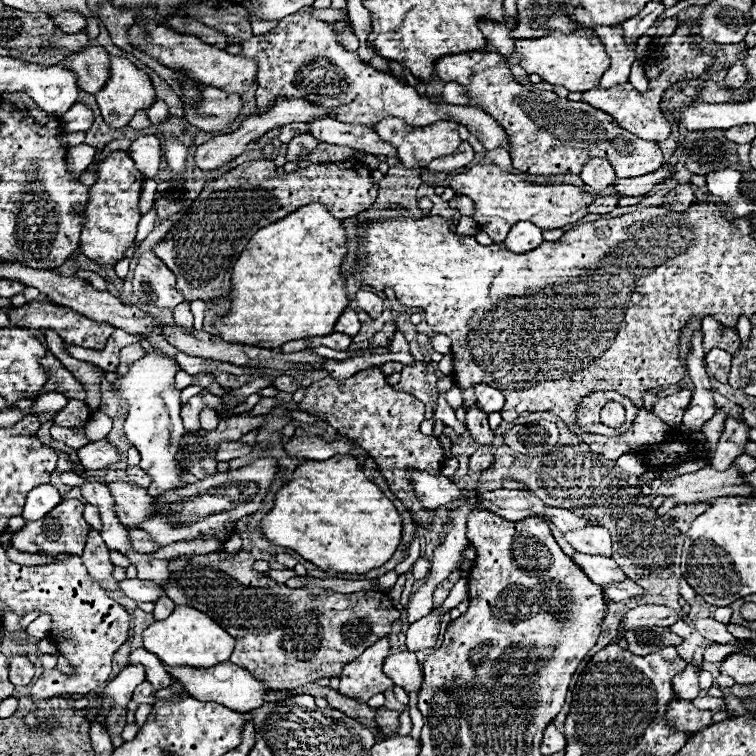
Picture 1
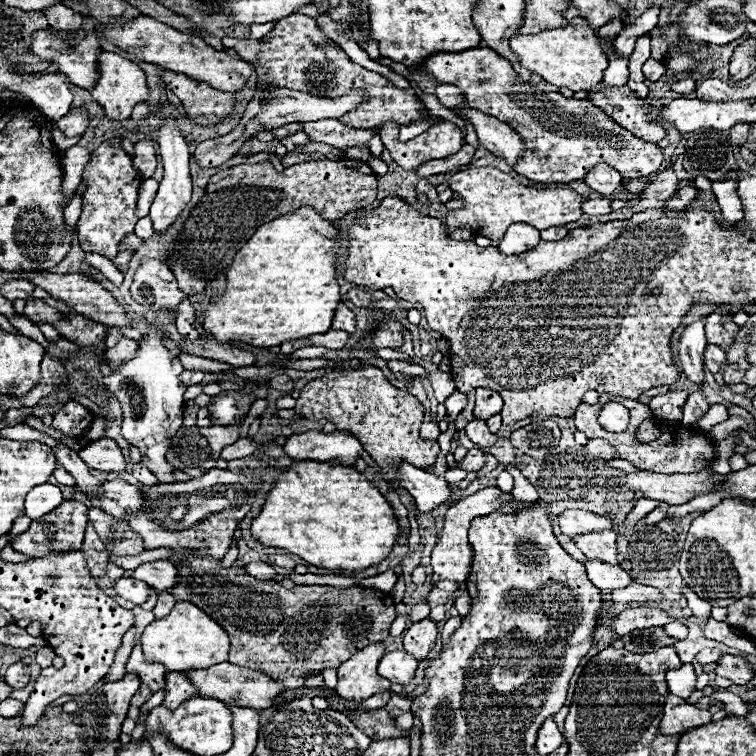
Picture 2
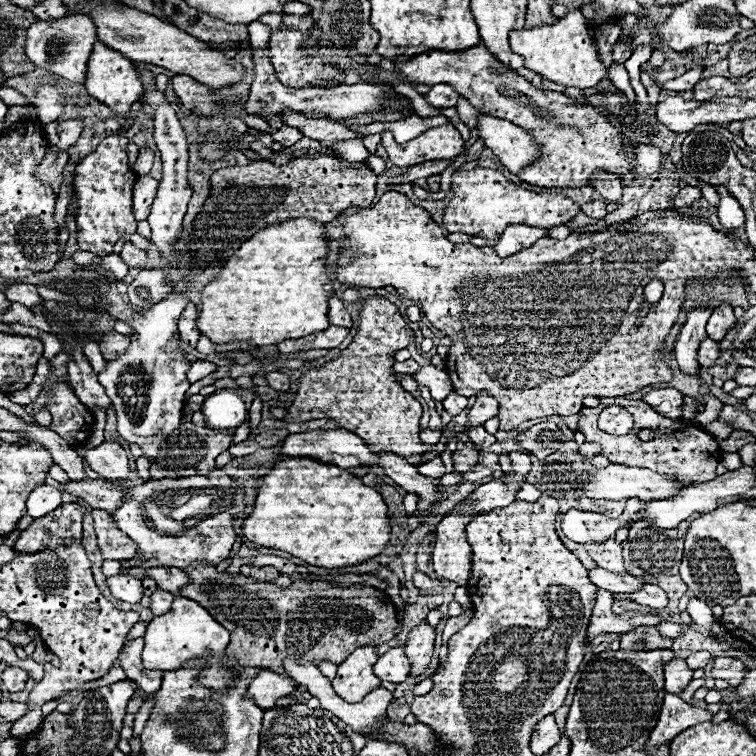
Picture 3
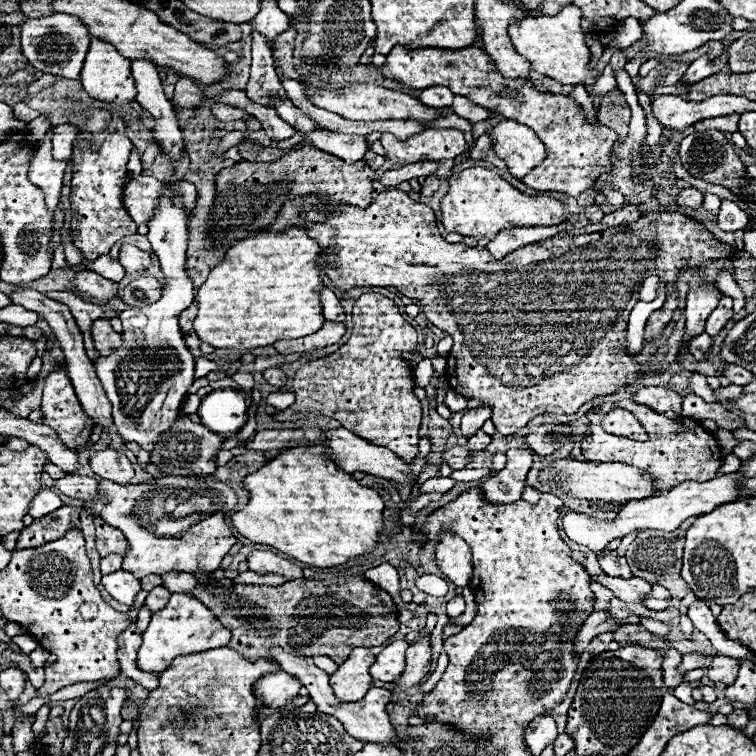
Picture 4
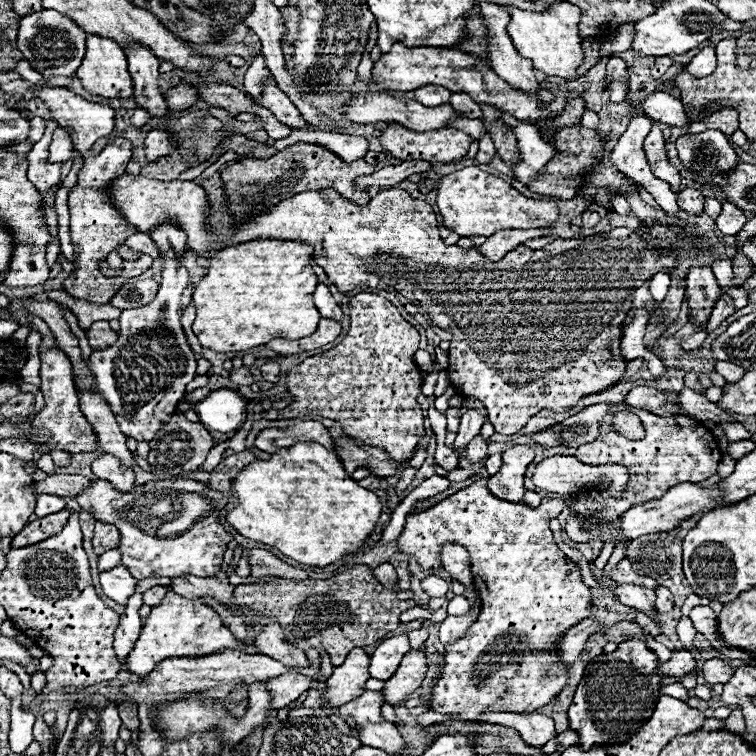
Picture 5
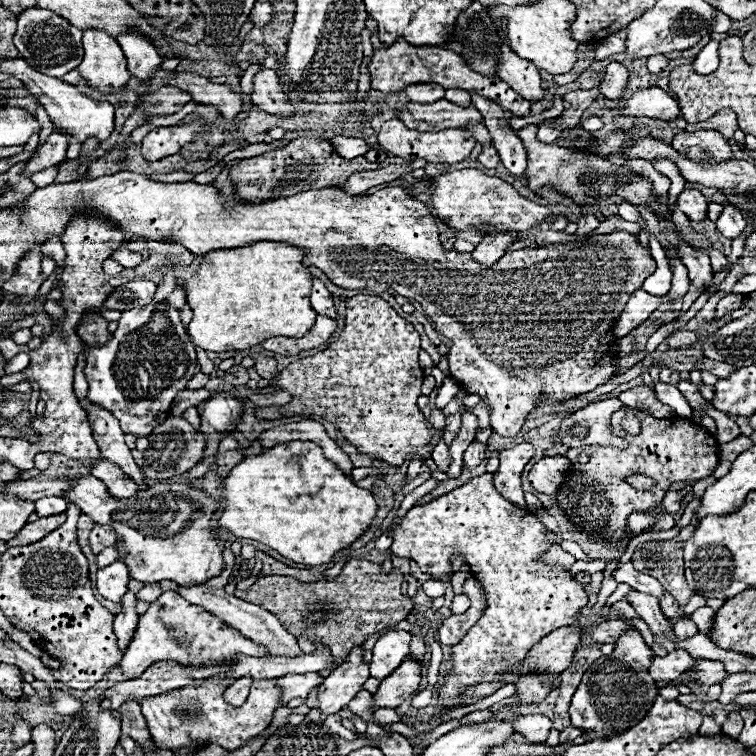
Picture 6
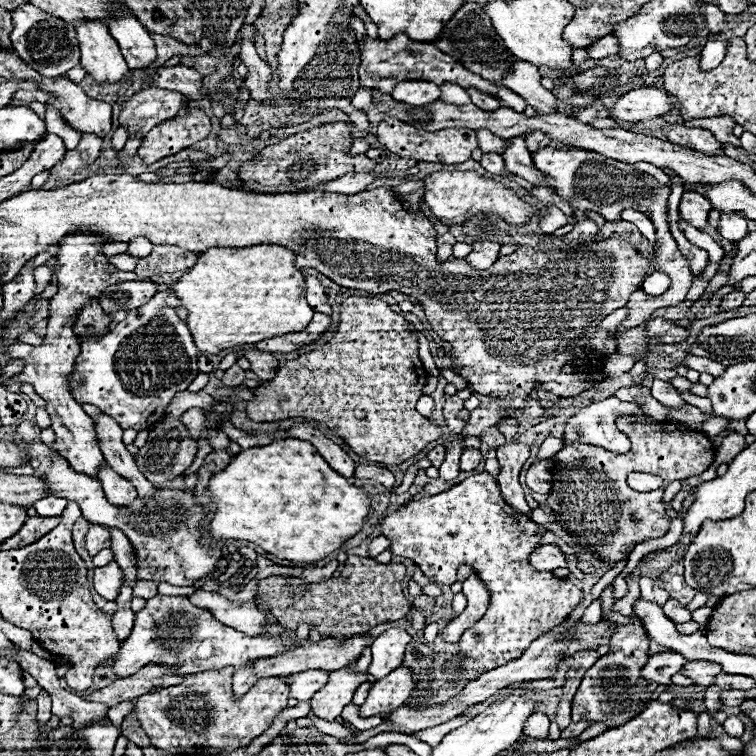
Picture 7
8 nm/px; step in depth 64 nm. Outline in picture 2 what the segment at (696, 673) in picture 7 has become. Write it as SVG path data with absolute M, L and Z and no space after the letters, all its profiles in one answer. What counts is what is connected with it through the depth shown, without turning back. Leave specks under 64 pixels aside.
M722 656L720 662L716 662L716 676L722 676L722 678L728 678L732 680L732 684L738 684L738 686L744 686L748 684L752 678L754 678L754 670L750 668L750 664L740 658L740 656Z

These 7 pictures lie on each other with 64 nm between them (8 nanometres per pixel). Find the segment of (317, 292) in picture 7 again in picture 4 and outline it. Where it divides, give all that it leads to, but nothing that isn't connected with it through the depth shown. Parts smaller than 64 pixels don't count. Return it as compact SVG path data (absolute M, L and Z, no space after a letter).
M330 288L320 290L320 304L322 304L324 318L328 318L332 322L346 322L344 308L340 306L340 300L334 296L334 292Z

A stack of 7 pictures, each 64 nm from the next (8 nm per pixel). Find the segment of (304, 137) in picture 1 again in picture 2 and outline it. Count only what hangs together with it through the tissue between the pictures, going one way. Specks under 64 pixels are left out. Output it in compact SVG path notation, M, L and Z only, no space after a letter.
M294 132L294 134L288 134L286 138L280 138L280 144L284 144L290 152L296 148L296 146L302 146L306 144L310 138L304 134L304 132Z

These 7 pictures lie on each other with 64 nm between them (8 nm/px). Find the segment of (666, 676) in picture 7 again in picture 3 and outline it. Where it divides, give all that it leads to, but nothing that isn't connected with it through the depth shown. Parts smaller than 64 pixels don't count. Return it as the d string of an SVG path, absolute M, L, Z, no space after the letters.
M694 652L694 654L690 654L686 658L686 664L688 664L688 668L696 670L696 668L704 668L710 660L712 660L712 654L710 652Z

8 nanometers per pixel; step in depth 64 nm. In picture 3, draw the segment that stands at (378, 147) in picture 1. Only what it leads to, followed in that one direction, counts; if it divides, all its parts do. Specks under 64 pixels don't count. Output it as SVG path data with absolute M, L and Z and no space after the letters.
M286 110L282 120L288 126L298 128L304 136L314 138L314 140L318 140L322 144L334 144L334 142L340 142L340 140L360 136L360 134L354 134L354 132L346 130L342 124L328 122L328 120L318 120L318 118L308 118L308 116L304 116L300 112L292 112L292 110Z

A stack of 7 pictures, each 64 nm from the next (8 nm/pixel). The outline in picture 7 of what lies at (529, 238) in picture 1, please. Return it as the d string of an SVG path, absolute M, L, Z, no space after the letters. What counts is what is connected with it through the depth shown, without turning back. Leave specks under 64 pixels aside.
M490 240L476 242L472 246L472 252L466 256L466 262L474 270L486 270L486 268L490 268L498 260L498 250L500 250L498 242L490 242Z

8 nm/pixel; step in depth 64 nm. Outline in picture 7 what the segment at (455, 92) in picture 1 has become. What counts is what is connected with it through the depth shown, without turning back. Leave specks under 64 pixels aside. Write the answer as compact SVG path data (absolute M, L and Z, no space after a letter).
M406 80L394 86L392 98L396 102L406 102L410 106L426 106L436 102L440 96L440 88L428 80Z

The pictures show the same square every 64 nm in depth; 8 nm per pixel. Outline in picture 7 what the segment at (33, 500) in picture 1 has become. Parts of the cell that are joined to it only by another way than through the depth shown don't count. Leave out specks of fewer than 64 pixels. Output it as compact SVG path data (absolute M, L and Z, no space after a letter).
M46 496L34 504L38 516L60 516L64 506L68 504L66 498L56 498L56 496Z

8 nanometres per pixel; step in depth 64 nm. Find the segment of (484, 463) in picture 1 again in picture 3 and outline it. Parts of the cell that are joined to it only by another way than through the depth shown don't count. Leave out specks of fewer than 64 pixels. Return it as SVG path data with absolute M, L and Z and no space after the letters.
M464 448L464 450L456 450L452 452L452 460L454 460L454 468L458 472L466 472L466 470L472 470L474 464L478 464L478 450L474 448Z

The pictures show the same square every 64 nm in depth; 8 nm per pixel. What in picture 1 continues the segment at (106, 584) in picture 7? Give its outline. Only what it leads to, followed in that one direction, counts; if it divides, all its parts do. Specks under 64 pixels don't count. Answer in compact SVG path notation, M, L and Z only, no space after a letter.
M138 578L120 580L120 590L136 602L156 602L162 594L160 586L156 586L154 582L148 582L148 580L138 580Z

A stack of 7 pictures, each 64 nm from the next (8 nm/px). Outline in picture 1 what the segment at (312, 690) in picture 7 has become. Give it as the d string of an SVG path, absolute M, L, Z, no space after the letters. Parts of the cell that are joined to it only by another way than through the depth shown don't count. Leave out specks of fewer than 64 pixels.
M222 662L222 664L216 664L212 668L170 668L166 666L168 674L178 678L188 694L192 698L200 698L202 702L220 702L222 706L228 706L236 712L250 712L254 708L260 708L266 704L264 696L270 692L268 686L264 686L264 682L256 680L248 670L242 670L240 666L232 664L232 662Z

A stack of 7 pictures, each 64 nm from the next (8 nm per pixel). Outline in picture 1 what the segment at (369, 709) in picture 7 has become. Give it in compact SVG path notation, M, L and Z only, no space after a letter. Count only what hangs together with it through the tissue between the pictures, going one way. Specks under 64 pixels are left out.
M430 612L422 620L410 624L410 628L406 632L408 650L410 652L426 652L426 650L434 648L436 636L438 636L438 628L440 628L440 620L442 620L440 614Z

